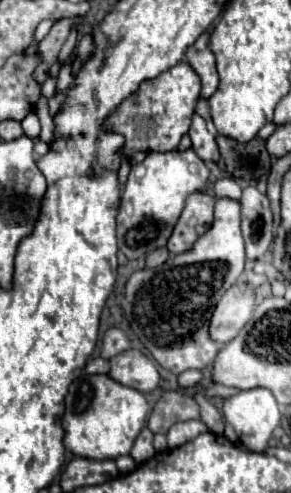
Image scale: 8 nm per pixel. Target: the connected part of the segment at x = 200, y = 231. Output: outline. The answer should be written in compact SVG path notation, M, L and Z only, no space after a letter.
M194 193L186 201L186 207L174 227L172 237L166 243L170 253L186 253L192 249L196 239L204 235L212 225L216 199L208 193Z

